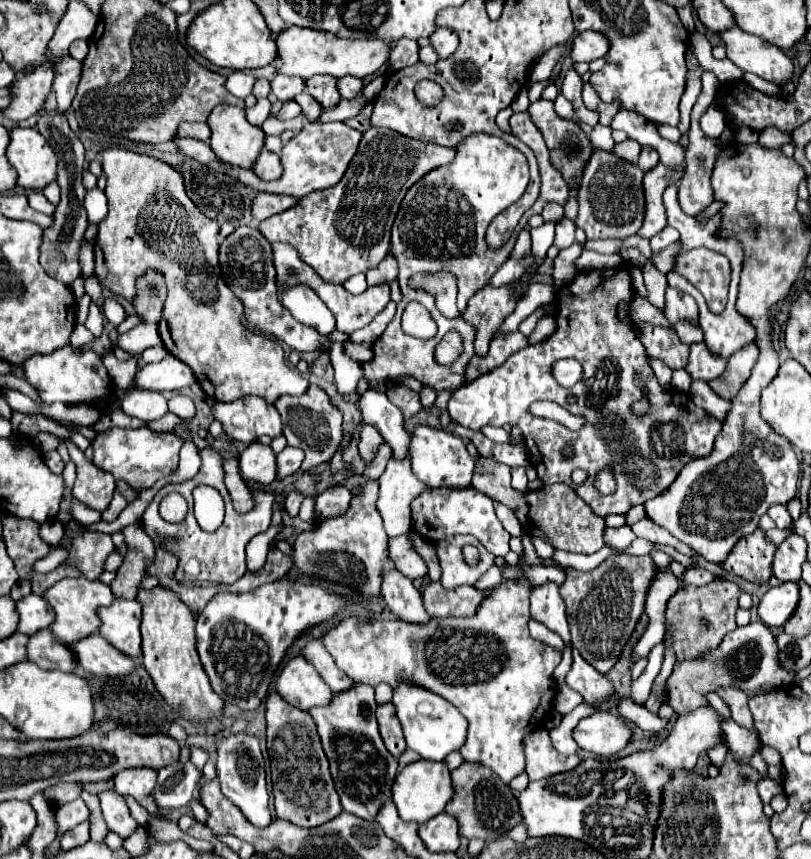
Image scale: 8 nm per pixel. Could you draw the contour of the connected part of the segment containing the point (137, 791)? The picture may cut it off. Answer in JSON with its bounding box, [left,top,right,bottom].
[114,767,158,816]

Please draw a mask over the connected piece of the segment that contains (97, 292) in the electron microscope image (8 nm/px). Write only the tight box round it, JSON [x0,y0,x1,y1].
[86,277,102,301]

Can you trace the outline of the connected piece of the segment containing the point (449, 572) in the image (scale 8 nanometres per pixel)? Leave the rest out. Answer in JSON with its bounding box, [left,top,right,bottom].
[436,535,494,589]

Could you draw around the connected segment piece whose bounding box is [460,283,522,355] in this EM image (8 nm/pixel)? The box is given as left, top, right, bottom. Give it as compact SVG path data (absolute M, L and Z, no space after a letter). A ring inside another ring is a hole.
M516 283L504 287L484 287L470 299L466 311L460 313L476 331L476 341L474 341L476 355L488 353L488 343L492 335L500 329L504 319L514 311L516 303L512 291L522 295L522 285Z

